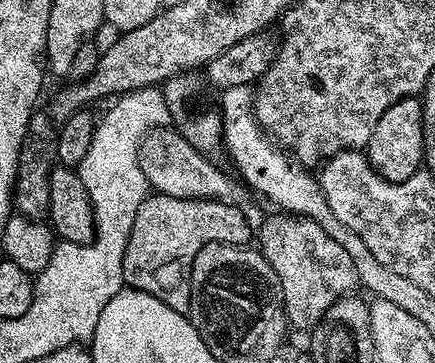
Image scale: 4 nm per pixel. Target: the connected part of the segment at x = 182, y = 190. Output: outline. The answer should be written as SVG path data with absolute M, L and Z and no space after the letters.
M153 128L140 141L140 167L153 191L179 198L211 198L214 202L243 207L245 187L223 174L212 161L172 128Z

